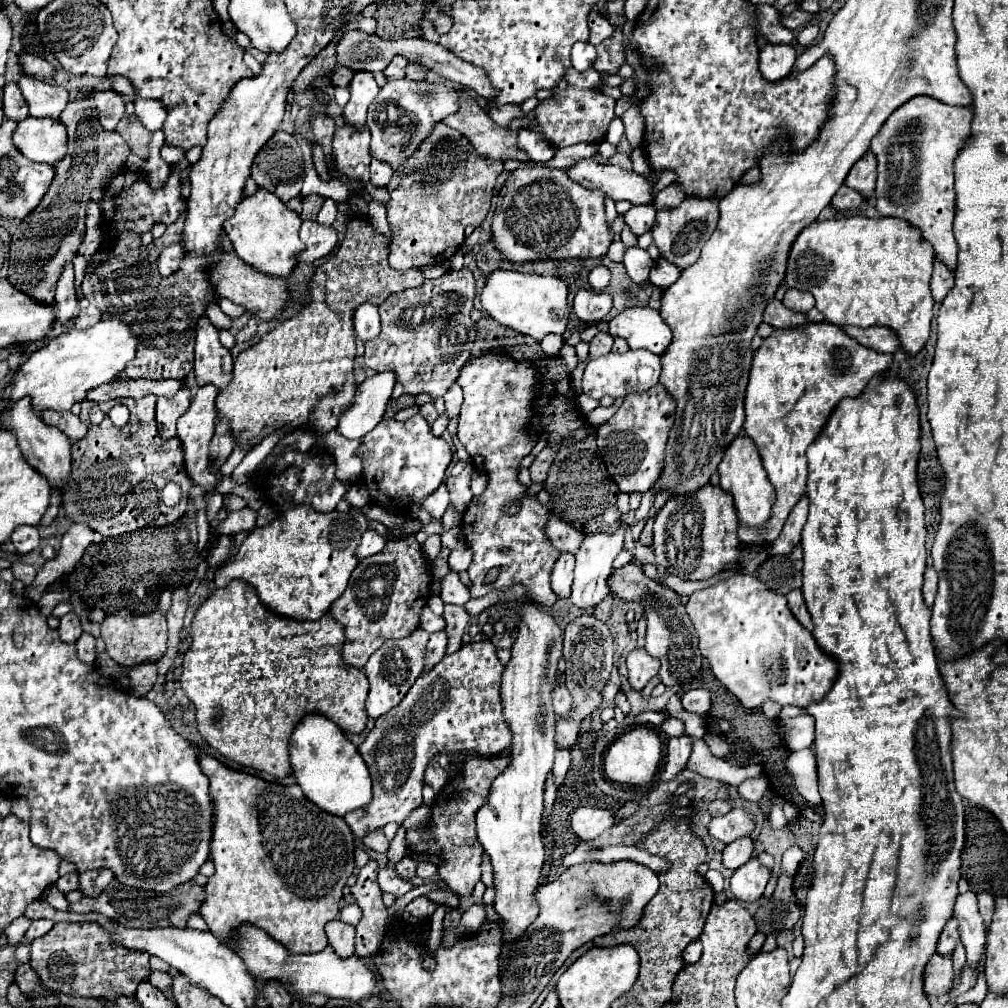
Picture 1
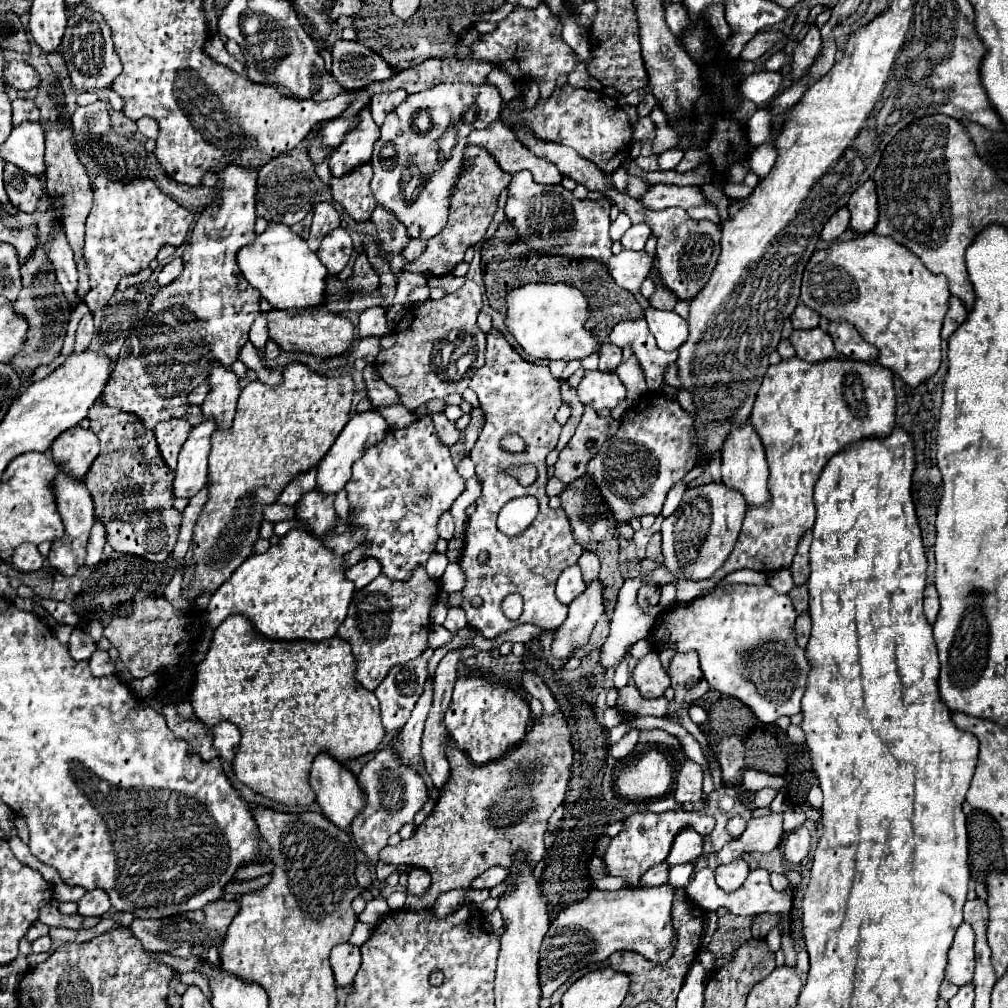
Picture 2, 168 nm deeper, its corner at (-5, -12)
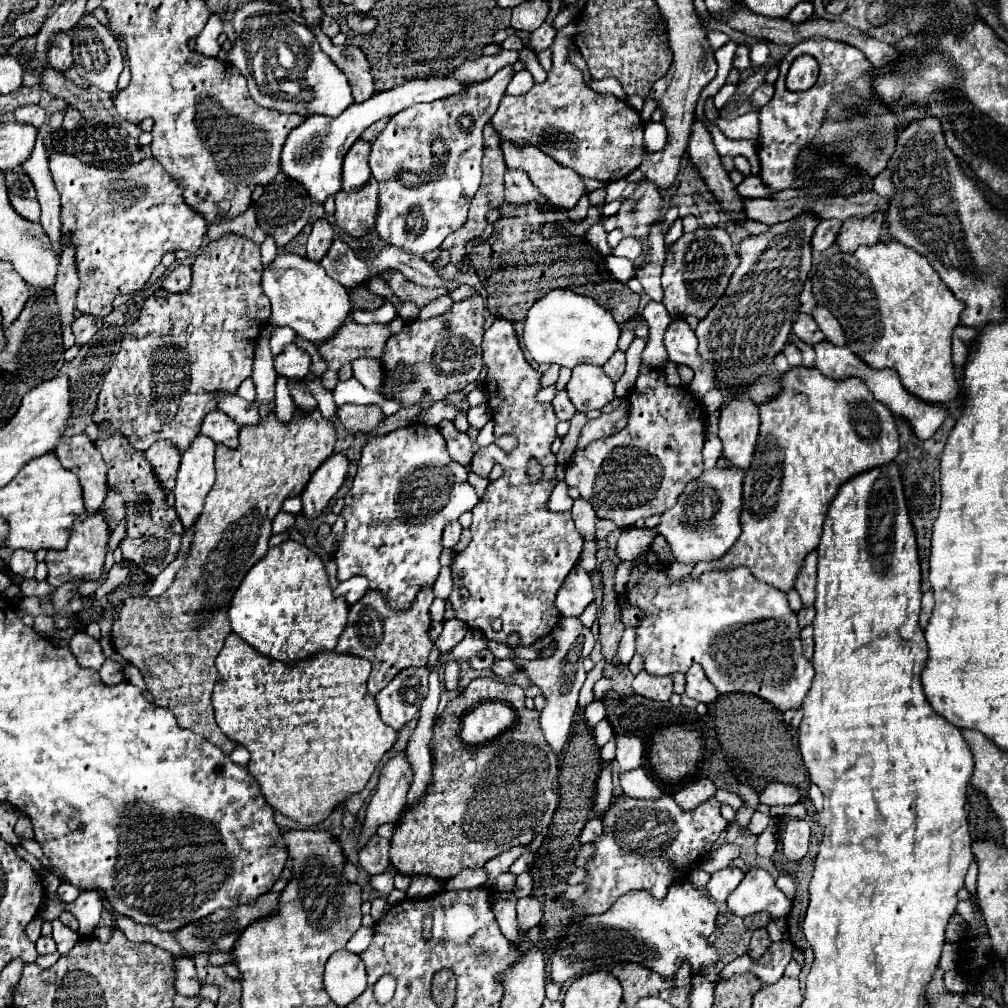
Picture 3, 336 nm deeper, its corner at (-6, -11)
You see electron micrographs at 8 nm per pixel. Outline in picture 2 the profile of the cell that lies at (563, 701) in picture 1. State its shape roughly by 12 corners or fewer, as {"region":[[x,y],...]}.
{"region":[[533,671],[521,675],[527,693],[543,703],[543,713],[551,715],[559,709],[555,697]]}

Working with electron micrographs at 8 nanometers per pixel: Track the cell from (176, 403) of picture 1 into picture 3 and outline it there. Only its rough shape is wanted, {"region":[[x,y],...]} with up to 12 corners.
{"region":[[164,440],[146,458],[166,492],[174,490],[182,452]]}

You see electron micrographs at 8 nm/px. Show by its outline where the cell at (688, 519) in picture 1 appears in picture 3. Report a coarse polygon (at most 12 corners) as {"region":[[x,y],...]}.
{"region":[[740,468],[688,482],[658,524],[680,564],[740,536]]}

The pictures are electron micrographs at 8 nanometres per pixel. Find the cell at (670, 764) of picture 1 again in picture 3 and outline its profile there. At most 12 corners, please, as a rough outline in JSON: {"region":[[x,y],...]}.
{"region":[[708,778],[694,780],[674,794],[684,810],[694,810],[714,794]]}

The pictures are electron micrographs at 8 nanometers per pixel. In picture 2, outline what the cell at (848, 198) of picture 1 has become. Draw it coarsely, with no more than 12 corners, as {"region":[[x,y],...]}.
{"region":[[847,207],[825,223],[823,241],[835,239],[849,227]]}

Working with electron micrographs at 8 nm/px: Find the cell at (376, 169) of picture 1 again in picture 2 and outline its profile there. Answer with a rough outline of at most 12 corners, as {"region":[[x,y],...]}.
{"region":[[383,207],[371,221],[379,229],[379,243],[387,257],[403,253],[407,233]]}

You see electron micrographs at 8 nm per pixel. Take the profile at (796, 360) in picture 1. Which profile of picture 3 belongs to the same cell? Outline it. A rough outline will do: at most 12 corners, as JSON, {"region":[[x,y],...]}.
{"region":[[790,368],[760,408],[742,534],[716,562],[786,592],[898,430],[860,378]]}

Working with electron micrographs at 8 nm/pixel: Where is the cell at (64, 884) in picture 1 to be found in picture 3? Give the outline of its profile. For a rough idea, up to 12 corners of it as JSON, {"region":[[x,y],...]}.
{"region":[[62,882],[58,896],[64,902],[74,902],[80,894],[72,884]]}

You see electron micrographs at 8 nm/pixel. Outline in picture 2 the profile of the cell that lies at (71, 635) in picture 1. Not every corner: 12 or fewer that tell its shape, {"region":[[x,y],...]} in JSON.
{"region":[[83,629],[69,639],[69,653],[75,661],[89,661],[97,643]]}

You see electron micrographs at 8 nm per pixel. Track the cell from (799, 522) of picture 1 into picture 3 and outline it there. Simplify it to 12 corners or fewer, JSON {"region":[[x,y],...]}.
{"region":[[810,552],[794,588],[802,604],[814,604],[816,552]]}

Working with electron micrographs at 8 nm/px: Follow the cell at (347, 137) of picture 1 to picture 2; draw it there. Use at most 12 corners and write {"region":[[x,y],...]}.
{"region":[[369,163],[331,181],[333,201],[353,221],[369,221],[373,207]]}

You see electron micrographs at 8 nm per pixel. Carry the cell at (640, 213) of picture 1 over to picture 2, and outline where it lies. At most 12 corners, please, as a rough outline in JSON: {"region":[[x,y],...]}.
{"region":[[647,223],[631,225],[621,237],[623,249],[641,251],[649,239]]}

